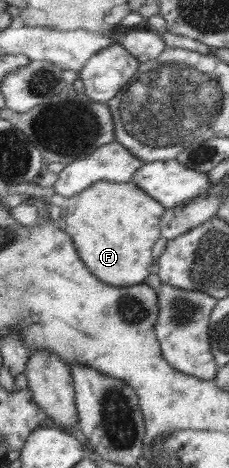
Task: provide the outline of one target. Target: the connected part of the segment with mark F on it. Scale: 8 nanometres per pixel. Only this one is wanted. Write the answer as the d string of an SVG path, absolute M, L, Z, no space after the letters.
M99 181L67 199L64 232L70 235L79 257L97 279L109 285L137 285L144 283L155 263L151 250L157 239L162 237L158 225L165 210L164 205L157 203L131 181L126 183Z

